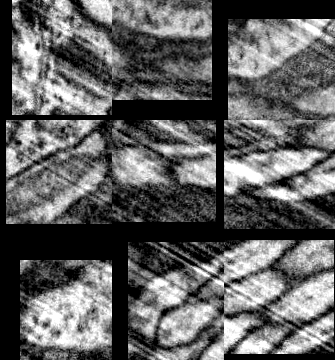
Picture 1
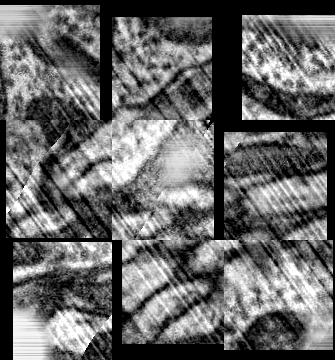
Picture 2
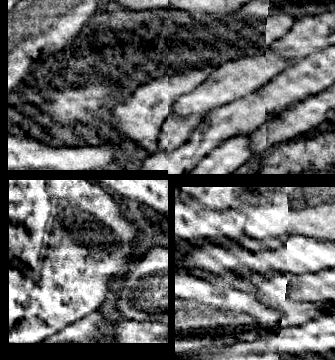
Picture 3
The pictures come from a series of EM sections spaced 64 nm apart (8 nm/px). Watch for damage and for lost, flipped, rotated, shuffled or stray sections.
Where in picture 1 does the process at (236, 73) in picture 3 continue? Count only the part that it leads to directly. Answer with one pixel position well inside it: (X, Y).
(249, 258)

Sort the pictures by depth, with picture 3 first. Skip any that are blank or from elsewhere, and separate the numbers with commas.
3, 1, 2

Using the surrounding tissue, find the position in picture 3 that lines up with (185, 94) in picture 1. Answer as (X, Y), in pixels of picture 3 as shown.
(215, 290)

